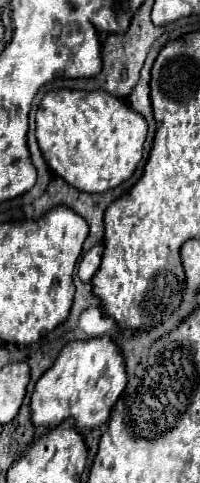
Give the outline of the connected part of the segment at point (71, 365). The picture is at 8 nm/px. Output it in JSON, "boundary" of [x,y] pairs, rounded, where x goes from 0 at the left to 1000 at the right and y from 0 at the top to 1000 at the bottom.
{"boundary":[[[560,698],[330,710],[280,752],[190,785],[160,818],[160,872],[190,884],[280,884],[320,867],[370,867],[380,888],[430,896],[540,872],[550,847],[640,793],[630,756],[600,718]]]}

